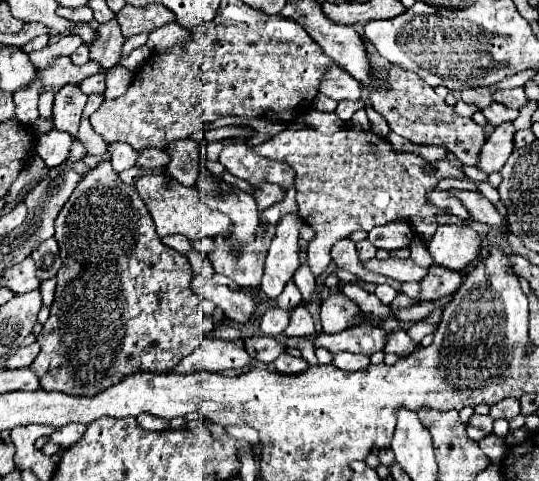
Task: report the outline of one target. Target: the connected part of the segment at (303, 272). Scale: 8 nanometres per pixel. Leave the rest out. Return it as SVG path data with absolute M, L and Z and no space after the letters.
M299 249L299 267L297 267L295 275L293 275L293 281L299 287L299 291L303 295L303 301L313 303L317 287L315 287L315 277L311 275L311 271L307 267L307 255L305 253L307 253L305 249Z

